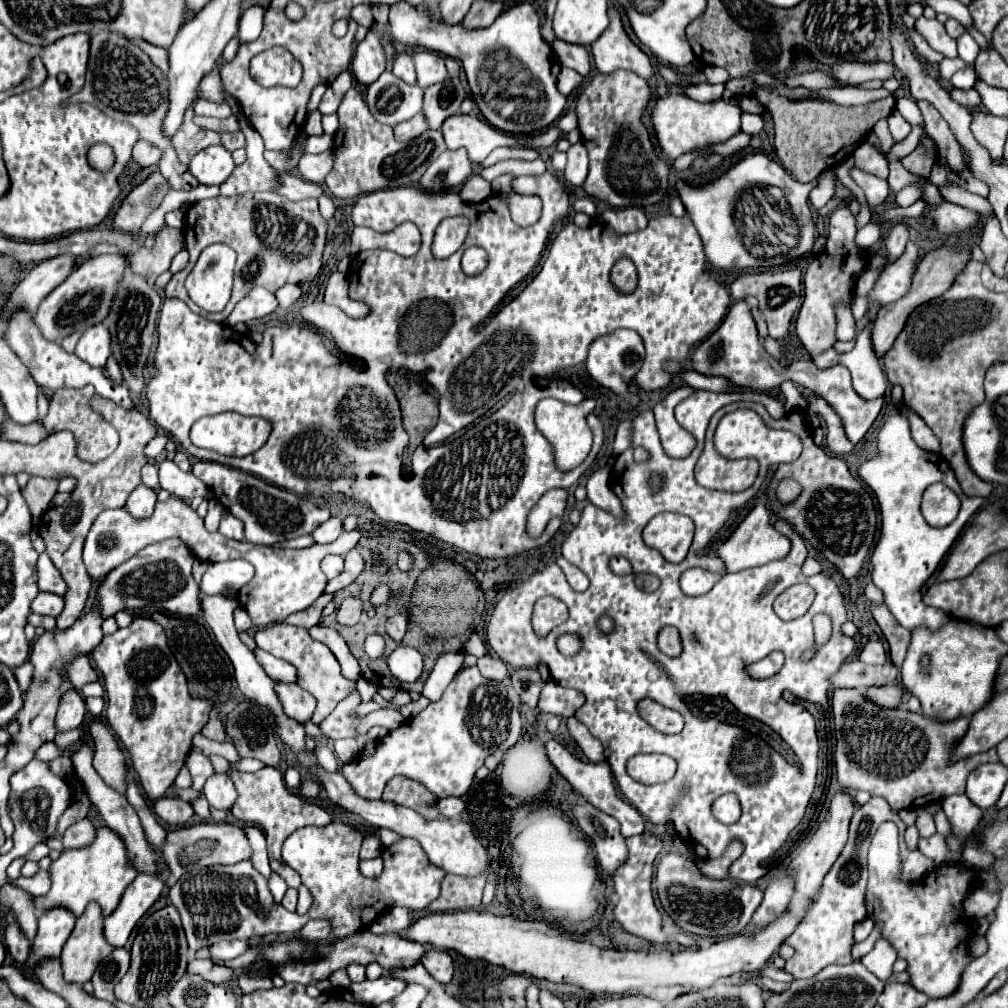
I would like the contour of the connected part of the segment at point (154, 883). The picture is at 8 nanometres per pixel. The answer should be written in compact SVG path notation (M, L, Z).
M141 872L133 880L133 884L125 890L115 912L105 918L105 938L109 938L109 944L113 944L115 948L125 946L137 920L161 896L163 886L165 882L159 876L147 872Z

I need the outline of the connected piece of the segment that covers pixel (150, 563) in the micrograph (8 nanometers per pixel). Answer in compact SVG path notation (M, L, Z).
M165 540L161 544L151 544L105 576L105 580L97 588L93 608L101 614L103 620L119 610L139 608L163 608L181 616L201 614L201 596L197 590L197 582L191 574L193 562L195 558L185 548L185 544L181 544L181 540Z

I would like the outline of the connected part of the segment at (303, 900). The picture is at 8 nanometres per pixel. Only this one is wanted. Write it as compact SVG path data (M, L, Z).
M301 886L299 888L299 904L297 904L297 914L305 914L305 912L309 912L309 908L313 906L313 896L311 896L311 892L305 888L305 886Z

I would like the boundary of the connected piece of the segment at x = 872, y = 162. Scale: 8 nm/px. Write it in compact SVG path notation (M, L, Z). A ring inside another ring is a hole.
M861 142L855 152L855 166L867 174L879 176L879 178L887 178L889 174L889 166L887 166L887 156L881 154L877 150L877 146L873 146L871 142Z

